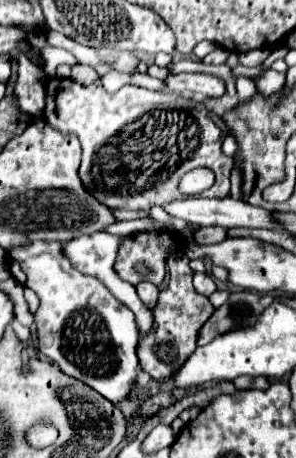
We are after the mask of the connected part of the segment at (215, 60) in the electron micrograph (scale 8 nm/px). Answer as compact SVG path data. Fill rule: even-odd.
M216 48L214 52L210 52L202 62L204 64L224 64L226 62L226 58L228 58L228 50L224 50L224 48Z

